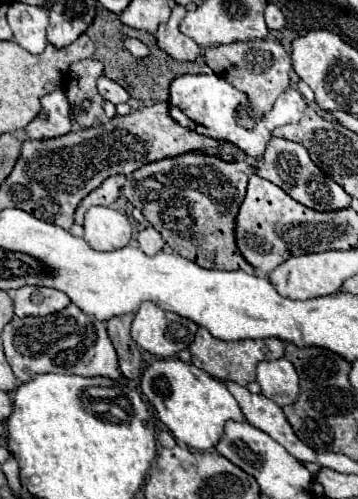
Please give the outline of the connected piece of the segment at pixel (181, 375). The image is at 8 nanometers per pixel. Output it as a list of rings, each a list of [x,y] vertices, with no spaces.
[[[160,359],[154,361],[140,379],[142,393],[158,411],[160,421],[172,431],[176,441],[188,445],[190,449],[208,451],[224,435],[226,421],[244,421],[244,415],[232,397],[232,393],[206,371],[184,363],[180,359]]]

